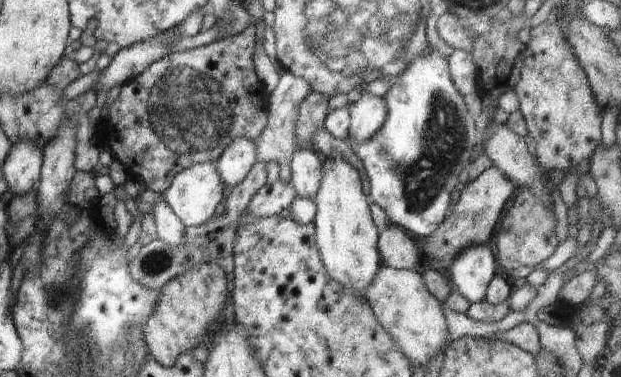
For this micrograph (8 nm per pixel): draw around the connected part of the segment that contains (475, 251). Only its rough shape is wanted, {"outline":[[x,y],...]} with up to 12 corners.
{"outline":[[486,244],[461,249],[447,267],[454,289],[482,301],[495,276]]}

